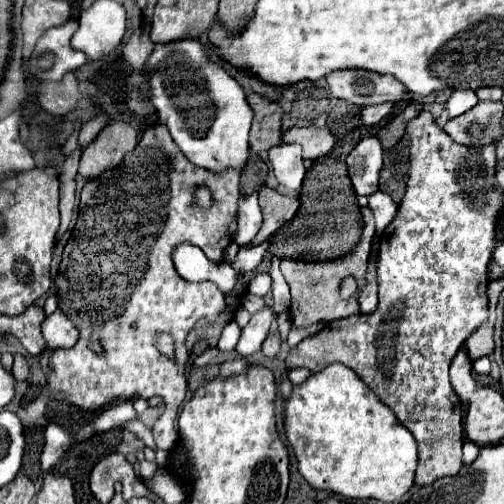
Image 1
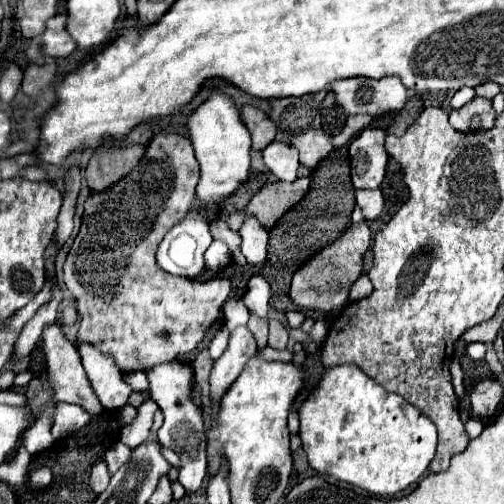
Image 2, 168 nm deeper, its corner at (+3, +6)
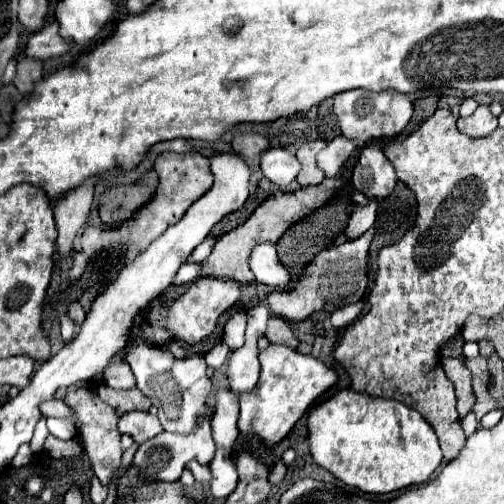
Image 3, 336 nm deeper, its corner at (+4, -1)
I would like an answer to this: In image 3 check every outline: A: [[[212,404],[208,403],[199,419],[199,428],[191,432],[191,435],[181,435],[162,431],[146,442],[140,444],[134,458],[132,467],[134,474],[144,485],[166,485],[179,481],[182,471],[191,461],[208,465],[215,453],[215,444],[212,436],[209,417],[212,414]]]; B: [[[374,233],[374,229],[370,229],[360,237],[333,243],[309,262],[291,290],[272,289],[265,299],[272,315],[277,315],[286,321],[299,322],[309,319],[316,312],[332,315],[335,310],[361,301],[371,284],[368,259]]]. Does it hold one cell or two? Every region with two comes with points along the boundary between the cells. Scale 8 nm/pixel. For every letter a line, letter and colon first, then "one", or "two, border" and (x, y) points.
A: one
B: one

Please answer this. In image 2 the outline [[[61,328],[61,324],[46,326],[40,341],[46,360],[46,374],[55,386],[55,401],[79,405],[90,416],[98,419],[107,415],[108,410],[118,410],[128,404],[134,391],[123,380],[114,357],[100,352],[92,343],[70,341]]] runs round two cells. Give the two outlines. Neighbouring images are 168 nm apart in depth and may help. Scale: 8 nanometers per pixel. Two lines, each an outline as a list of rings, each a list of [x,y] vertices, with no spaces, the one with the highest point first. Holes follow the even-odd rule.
[[[61,324],[48,325],[42,331],[41,346],[45,358],[45,370],[47,377],[55,386],[54,399],[57,403],[69,403],[79,405],[93,418],[101,419],[107,415],[107,410],[99,401],[95,391],[91,388],[91,382],[83,368],[81,356],[73,341],[70,341],[62,331]]]
[[[76,340],[74,344],[81,356],[91,388],[106,410],[118,410],[128,404],[129,397],[134,391],[123,380],[114,357],[100,352],[89,342]]]

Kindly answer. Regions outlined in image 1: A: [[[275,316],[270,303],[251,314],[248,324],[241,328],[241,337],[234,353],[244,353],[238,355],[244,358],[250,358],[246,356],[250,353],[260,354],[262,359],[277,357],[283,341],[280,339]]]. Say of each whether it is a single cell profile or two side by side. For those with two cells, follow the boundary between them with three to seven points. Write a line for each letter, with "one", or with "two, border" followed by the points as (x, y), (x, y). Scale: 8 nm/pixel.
A: two, border (274, 320), (268, 327), (267, 335), (261, 343), (260, 353)

